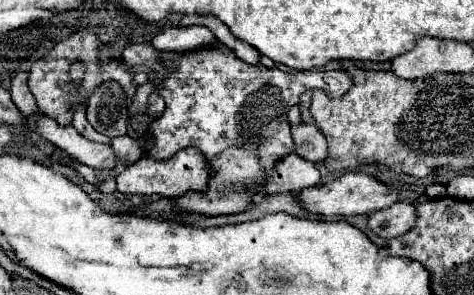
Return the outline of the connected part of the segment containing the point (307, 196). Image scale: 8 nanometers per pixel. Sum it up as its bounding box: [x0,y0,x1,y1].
[296,173,398,215]

